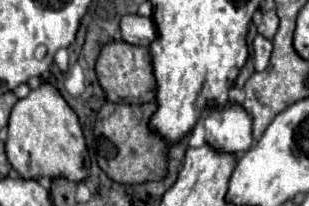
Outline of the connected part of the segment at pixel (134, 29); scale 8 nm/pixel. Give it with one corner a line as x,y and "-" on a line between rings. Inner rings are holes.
124,16
120,22
120,30
122,30
122,38
128,44
136,44
136,46
150,46
156,38
156,24
152,18
144,18
144,16

